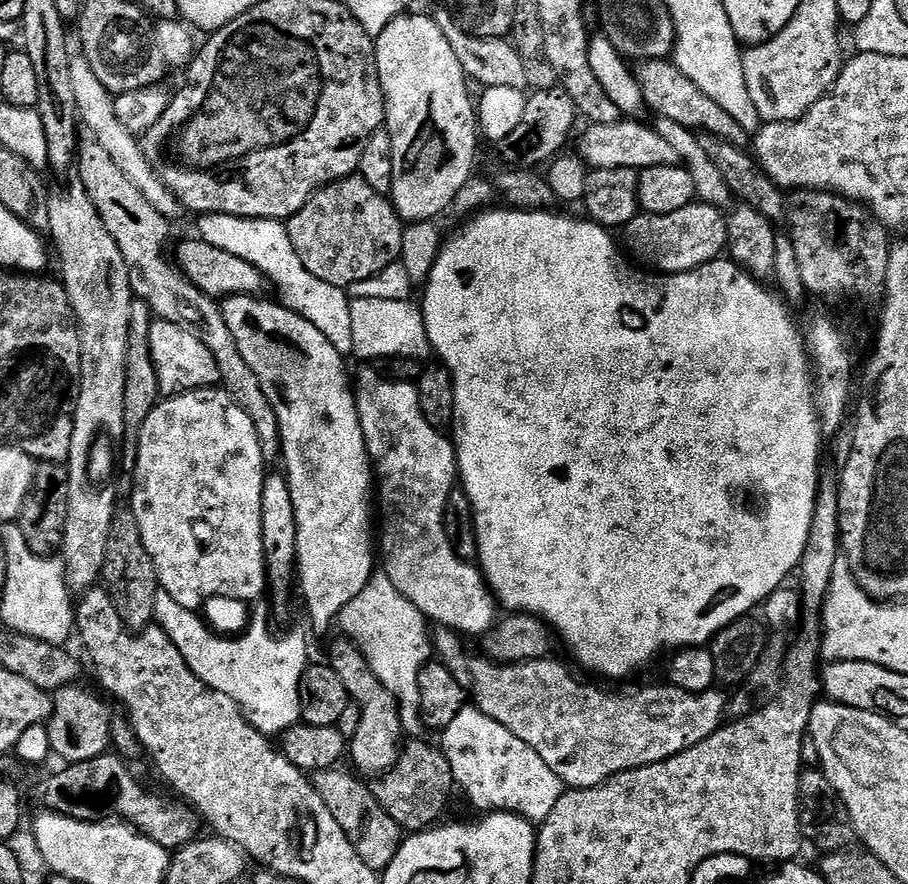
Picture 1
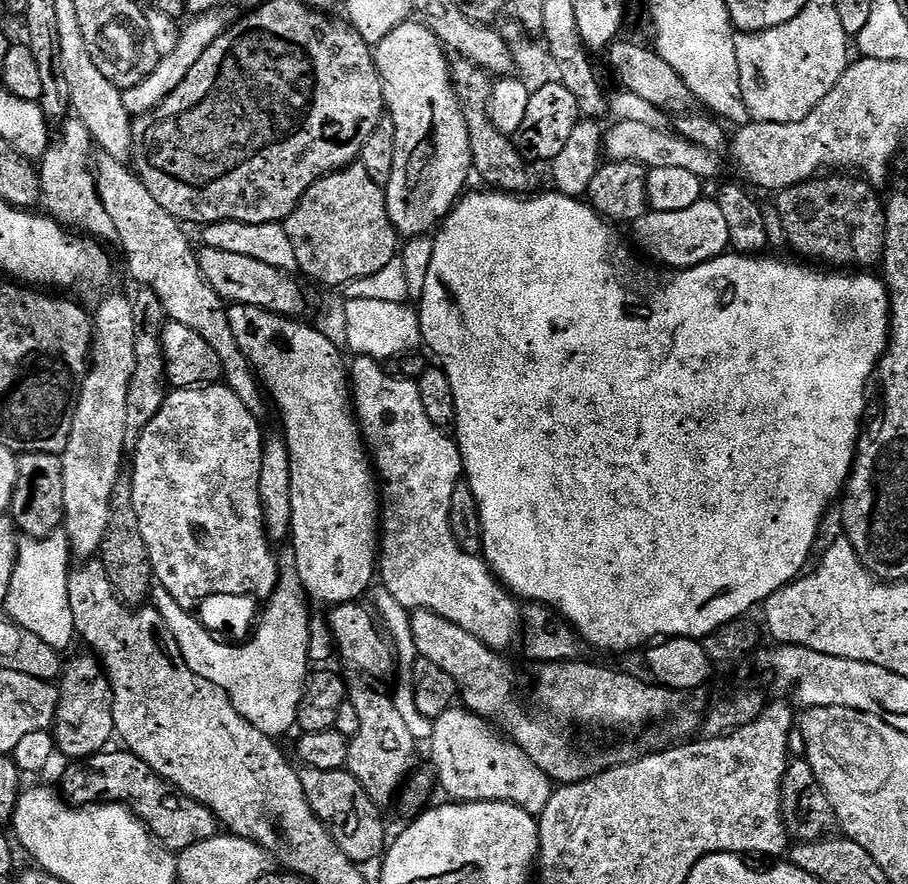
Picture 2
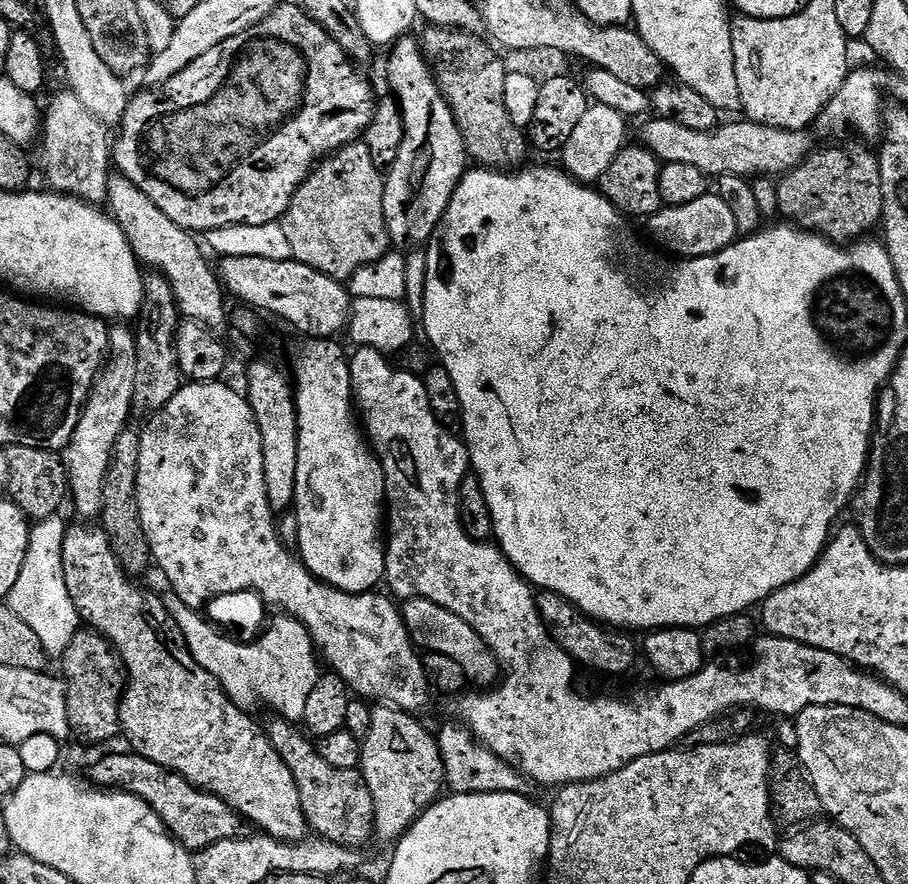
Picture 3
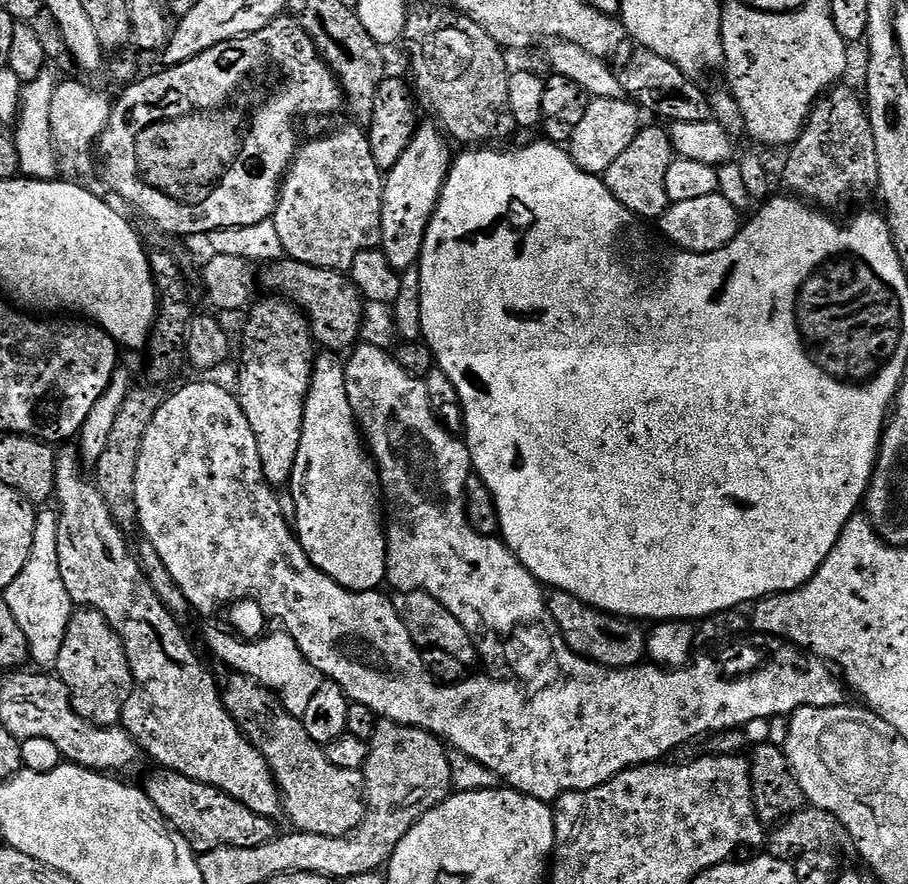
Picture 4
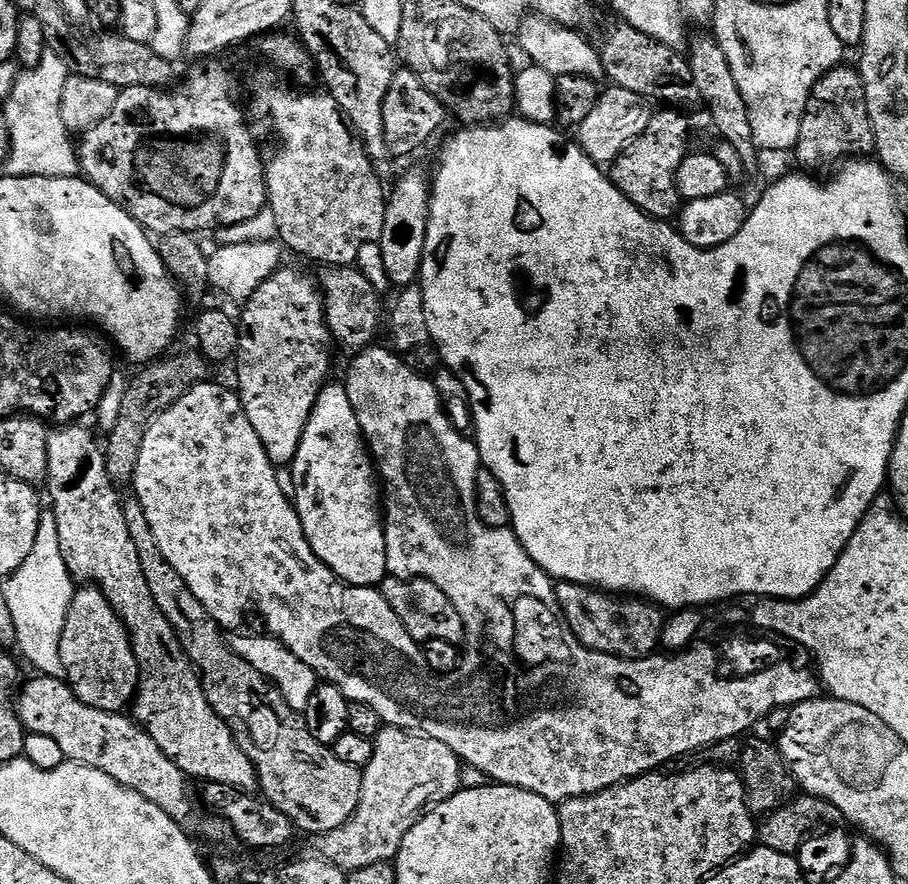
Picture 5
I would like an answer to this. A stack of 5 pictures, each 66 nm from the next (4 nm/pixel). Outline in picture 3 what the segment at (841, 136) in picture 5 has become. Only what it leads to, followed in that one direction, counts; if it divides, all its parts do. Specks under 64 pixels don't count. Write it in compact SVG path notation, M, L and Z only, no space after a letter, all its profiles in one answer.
M836 142L833 148L820 148L817 147L815 150L809 152L808 157L806 157L801 164L796 168L790 169L789 172L784 173L783 176L779 177L775 181L778 196L778 206L780 207L780 216L783 217L785 221L791 222L795 227L804 229L805 232L814 232L821 236L825 236L827 240L831 240L833 244L838 244L841 246L851 245L853 242L859 242L869 234L881 227L882 221L884 219L884 203L882 202L882 174L880 173L880 158L875 151L872 152L867 148L867 143L856 142L860 144L840 144L844 142Z

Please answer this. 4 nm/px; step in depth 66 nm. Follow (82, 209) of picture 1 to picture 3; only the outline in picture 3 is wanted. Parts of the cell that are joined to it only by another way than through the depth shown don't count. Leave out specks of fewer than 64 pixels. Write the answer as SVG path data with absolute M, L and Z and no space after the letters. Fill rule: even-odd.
M63 91L49 102L48 112L46 108L42 118L42 144L44 142L44 156L48 159L44 164L47 187L53 192L77 196L88 204L103 205L108 198L108 178L114 168L109 125L90 114L78 94ZM116 326L109 331L109 353L107 361L96 379L92 393L84 404L74 430L72 440L66 449L68 465L68 491L79 516L84 520L97 519L101 512L102 490L106 486L106 474L114 454L114 442L118 434L129 427L128 416L133 415L134 381L138 374L138 354L136 353L136 334L131 327Z

